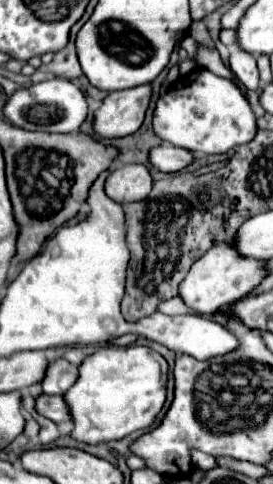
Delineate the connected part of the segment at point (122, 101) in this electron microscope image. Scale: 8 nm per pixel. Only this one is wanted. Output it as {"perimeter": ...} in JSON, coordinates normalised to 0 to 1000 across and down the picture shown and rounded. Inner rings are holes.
{"perimeter":[[[553,174],[399,194],[348,231],[348,273],[377,285],[487,277],[524,256],[553,211]]]}

